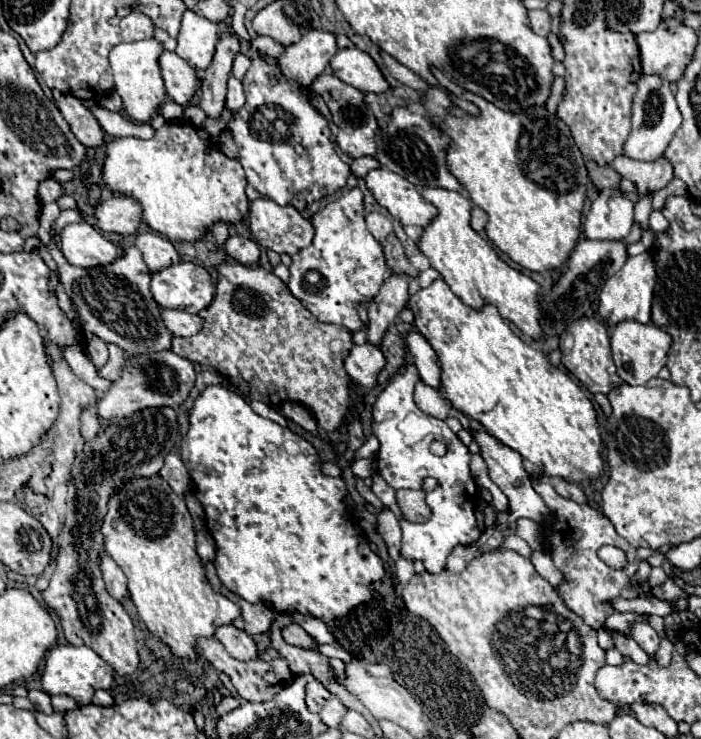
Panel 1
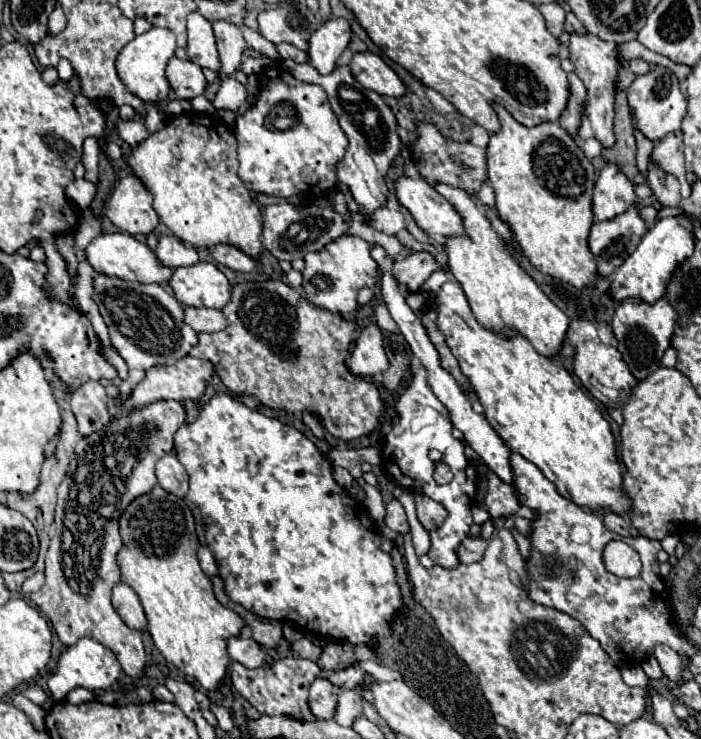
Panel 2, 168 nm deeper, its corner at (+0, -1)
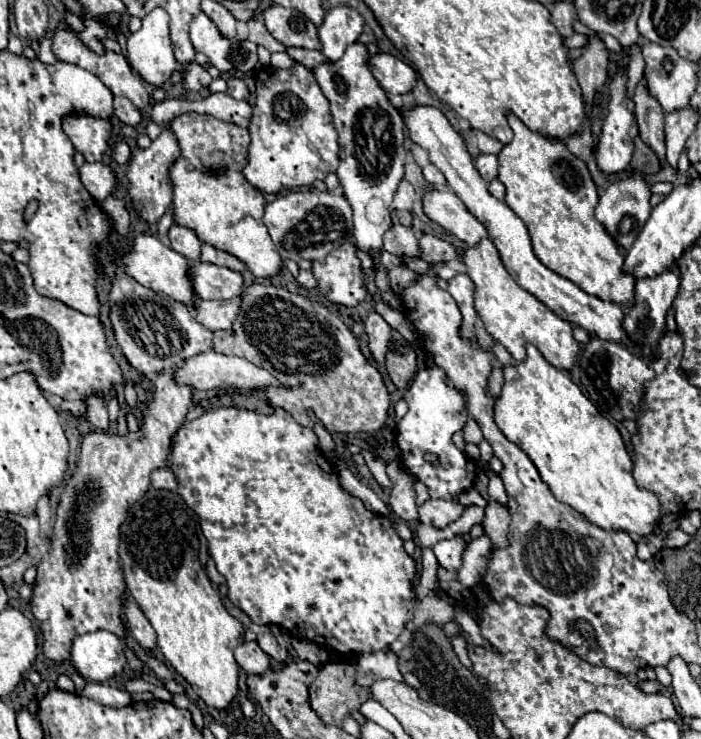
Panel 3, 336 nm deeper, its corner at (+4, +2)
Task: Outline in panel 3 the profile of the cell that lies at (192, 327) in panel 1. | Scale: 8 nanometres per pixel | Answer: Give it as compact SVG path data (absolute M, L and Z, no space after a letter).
M239 297L229 301L197 301L195 305L195 319L211 331L229 329L237 313L239 313Z

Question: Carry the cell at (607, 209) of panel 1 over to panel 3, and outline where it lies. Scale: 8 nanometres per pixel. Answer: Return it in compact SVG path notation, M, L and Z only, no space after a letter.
M623 73L615 75L609 89L611 89L611 97L609 97L609 115L605 117L603 123L603 133L597 145L597 167L603 175L613 175L617 171L625 171L629 167L631 161L631 153L633 153L633 137L637 135L637 121L635 121L635 111L633 111L633 101L627 99L625 95L625 81L627 77Z

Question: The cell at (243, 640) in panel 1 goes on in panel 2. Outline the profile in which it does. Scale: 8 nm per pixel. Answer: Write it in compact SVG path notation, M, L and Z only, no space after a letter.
M231 638L227 644L231 660L243 664L245 668L261 668L265 664L265 654L255 640Z

